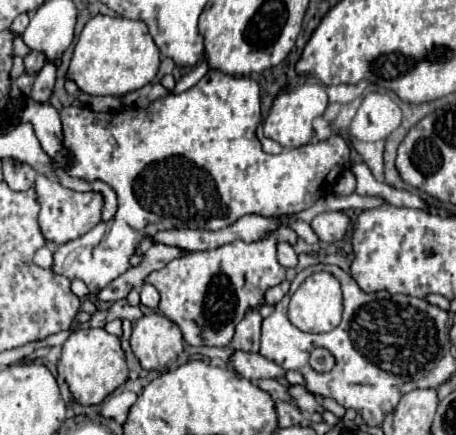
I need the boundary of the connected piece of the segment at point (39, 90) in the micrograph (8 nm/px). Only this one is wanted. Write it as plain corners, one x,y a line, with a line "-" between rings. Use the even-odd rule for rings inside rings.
43,65
43,69
39,71
39,75
37,75
35,83
33,83
33,89
29,93
29,97
33,101
41,101
41,103
49,101
53,85
55,85
55,73
57,73
55,65

